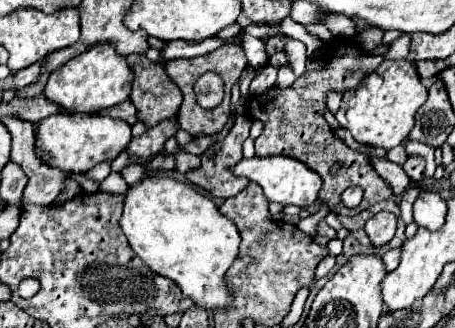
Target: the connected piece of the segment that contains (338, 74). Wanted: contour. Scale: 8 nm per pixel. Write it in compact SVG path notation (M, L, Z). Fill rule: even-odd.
M334 37L334 39L324 43L322 61L324 61L324 67L320 71L304 71L304 75L300 75L292 87L278 89L274 85L274 87L266 89L262 95L248 97L248 117L260 119L264 123L262 135L254 141L258 157L288 155L288 157L302 161L304 165L314 169L324 181L318 201L326 203L330 207L330 211L334 211L338 215L354 217L360 211L372 207L374 203L388 199L392 195L392 189L376 173L374 165L370 163L370 159L364 153L346 147L346 143L334 135L332 127L324 119L326 97L330 91L346 93L350 89L356 89L360 85L360 81L364 81L364 77L370 75L384 61L384 55L368 55L360 47L356 47L354 43ZM336 161L342 163L342 169L336 175L332 175L330 167ZM354 185L364 189L364 199L356 209L348 209L342 205L340 195L344 189L354 187Z

